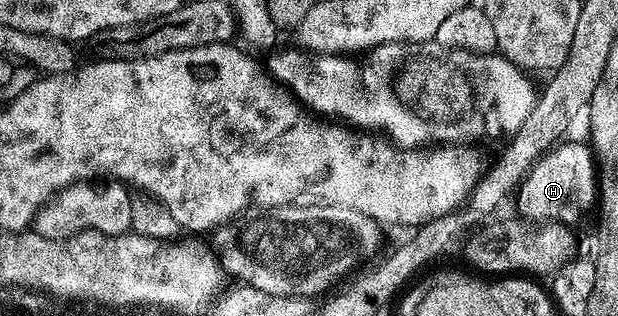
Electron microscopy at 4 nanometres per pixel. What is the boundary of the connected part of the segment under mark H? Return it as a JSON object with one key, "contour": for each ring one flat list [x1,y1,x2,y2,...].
{"contour":[[561,142,551,152,540,157,520,183,514,201,516,200,517,210,521,212,519,215,525,221,555,222,572,226,575,225,576,216,587,210,588,196,596,192,597,161,594,159,593,149,587,143,568,143]]}

